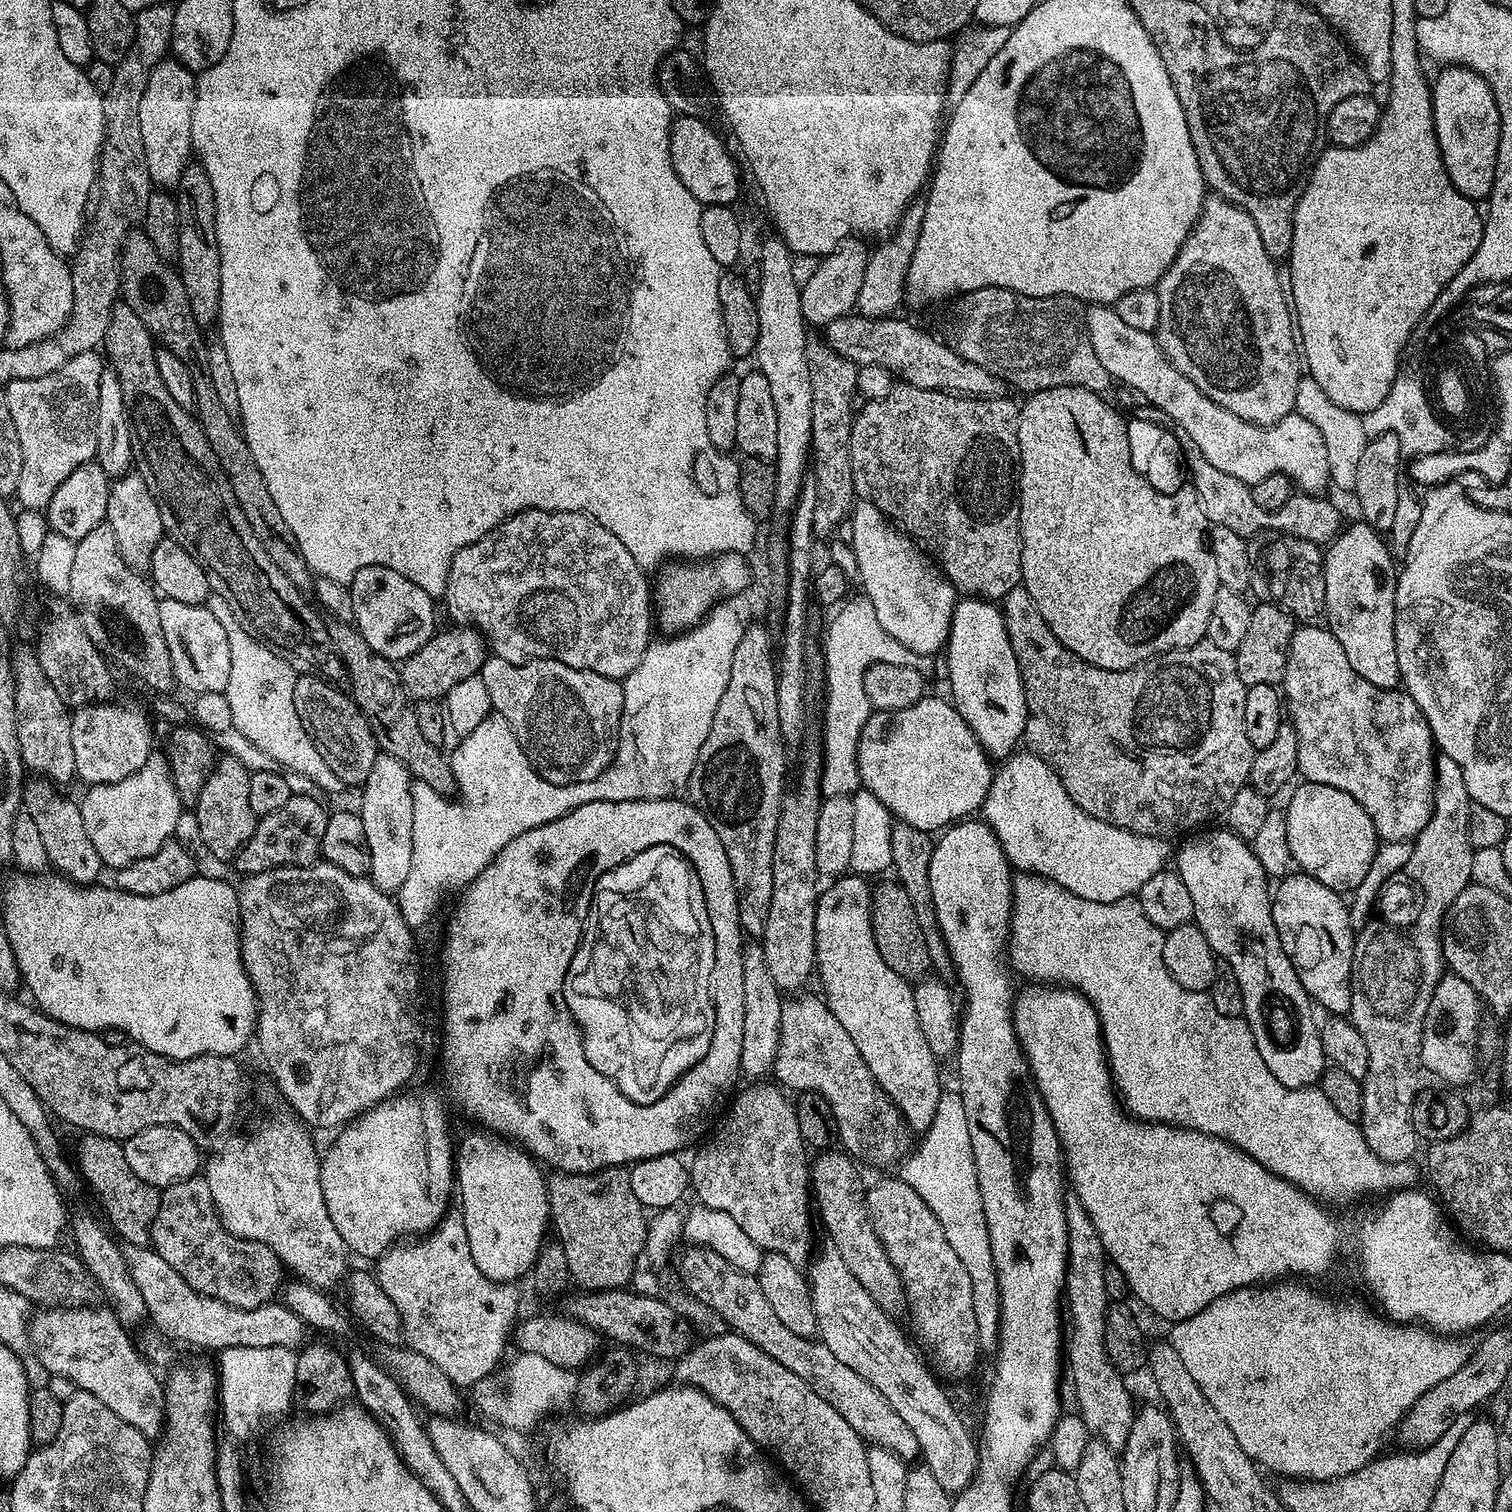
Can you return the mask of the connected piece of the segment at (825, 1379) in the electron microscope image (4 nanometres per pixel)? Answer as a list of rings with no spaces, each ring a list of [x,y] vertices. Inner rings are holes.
[[[688,1246],[685,1249],[680,1256],[680,1280],[684,1283],[685,1290],[694,1299],[701,1300],[710,1311],[717,1312],[728,1323],[727,1327],[736,1335],[746,1338],[754,1346],[758,1346],[763,1352],[770,1354],[770,1358],[774,1358],[774,1362],[782,1362],[782,1366],[786,1366],[786,1370],[790,1370],[790,1374],[798,1374],[798,1378],[802,1378],[802,1382],[806,1382],[806,1386],[810,1386],[810,1390],[814,1390],[814,1394],[818,1394],[818,1398],[822,1398],[822,1402],[830,1402],[830,1406],[834,1406],[834,1410],[838,1410],[838,1414],[842,1414],[842,1418],[846,1418],[846,1422],[850,1422],[850,1426],[860,1435],[861,1440],[877,1448],[890,1450],[906,1462],[915,1461],[920,1456],[918,1438],[915,1436],[914,1430],[910,1430],[910,1426],[906,1426],[906,1421],[894,1411],[894,1406],[890,1406],[890,1402],[886,1402],[886,1398],[882,1398],[882,1394],[878,1394],[878,1390],[874,1390],[874,1386],[870,1386],[870,1382],[866,1382],[866,1378],[862,1378],[862,1374],[854,1374],[854,1370],[850,1370],[850,1366],[845,1366],[839,1358],[834,1358],[834,1354],[830,1354],[828,1347],[821,1344],[819,1339],[799,1336],[794,1334],[794,1330],[788,1329],[774,1315],[774,1310],[770,1307],[770,1302],[766,1302],[766,1294],[762,1294],[762,1286],[756,1281],[753,1273],[743,1272],[730,1266],[730,1262],[726,1262],[726,1258],[722,1258],[722,1254],[714,1254],[714,1250],[709,1248]]]

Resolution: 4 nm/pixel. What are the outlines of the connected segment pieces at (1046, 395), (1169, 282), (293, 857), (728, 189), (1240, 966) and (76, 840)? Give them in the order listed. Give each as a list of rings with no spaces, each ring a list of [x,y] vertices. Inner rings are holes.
[[[1058,386],[1050,390],[1033,392],[1025,399],[1028,401],[1023,401],[1023,403],[1020,404],[1020,417],[1018,418],[1018,446],[1020,447],[1018,495],[1020,498],[1020,549],[1022,550],[1022,574],[1020,578],[1022,587],[1030,594],[1030,598],[1034,598],[1034,606],[1038,606],[1038,614],[1042,614],[1042,618],[1046,618],[1046,626],[1050,626],[1054,638],[1058,638],[1058,642],[1062,642],[1062,646],[1066,646],[1066,650],[1078,654],[1078,658],[1082,658],[1086,662],[1090,662],[1102,670],[1110,670],[1113,672],[1114,670],[1132,668],[1136,664],[1141,664],[1144,660],[1149,660],[1151,656],[1159,656],[1162,652],[1173,652],[1175,648],[1189,648],[1190,646],[1201,643],[1201,641],[1207,637],[1208,627],[1210,626],[1210,614],[1214,610],[1216,595],[1218,595],[1222,589],[1220,586],[1220,579],[1218,578],[1218,569],[1214,566],[1214,554],[1210,547],[1210,525],[1206,518],[1206,514],[1202,510],[1202,506],[1198,502],[1195,492],[1192,491],[1191,487],[1185,486],[1174,494],[1159,493],[1158,490],[1150,486],[1150,482],[1145,475],[1140,475],[1136,472],[1134,466],[1131,465],[1125,417],[1120,417],[1104,399],[1105,397],[1101,395],[1101,393],[1091,392],[1085,388],[1079,388],[1078,386]]]
[[[1208,194],[1204,197],[1204,206],[1200,209],[1200,216],[1190,230],[1182,250],[1178,250],[1174,262],[1166,270],[1166,274],[1162,274],[1160,283],[1155,285],[1159,313],[1158,326],[1154,335],[1162,354],[1166,354],[1169,362],[1179,372],[1186,374],[1186,378],[1190,378],[1190,382],[1194,382],[1194,386],[1198,386],[1198,390],[1206,394],[1206,398],[1230,410],[1230,414],[1238,414],[1238,418],[1248,420],[1252,424],[1277,424],[1282,418],[1293,415],[1296,411],[1295,399],[1298,395],[1298,386],[1302,379],[1302,356],[1298,351],[1298,332],[1294,327],[1294,312],[1290,307],[1289,297],[1286,295],[1286,284],[1282,279],[1281,269],[1279,272],[1276,268],[1279,268],[1277,261],[1273,260],[1270,254],[1266,254],[1266,246],[1262,246],[1262,238],[1258,235],[1258,226],[1254,226],[1254,218],[1250,218],[1246,210],[1230,203],[1223,196]]]
[[[315,795],[291,796],[286,806],[274,810],[274,814],[259,817],[254,834],[234,857],[234,865],[240,874],[253,876],[271,868],[304,868],[307,864],[317,863],[321,859],[322,834],[326,834],[330,812],[316,799]]]
[[[677,115],[672,121],[672,133],[670,134],[670,162],[674,166],[674,174],[694,194],[694,198],[701,206],[710,204],[735,205],[735,200],[740,196],[740,172],[736,169],[736,160],[728,153],[724,140],[707,124],[707,119],[699,116]]]
[[[1224,826],[1213,832],[1204,831],[1208,830],[1189,835],[1192,837],[1181,846],[1174,864],[1174,870],[1182,878],[1194,902],[1192,919],[1202,934],[1206,934],[1206,942],[1210,942],[1213,952],[1232,971],[1234,978],[1238,978],[1238,986],[1242,986],[1243,1019],[1248,1021],[1258,1054],[1262,1054],[1262,1062],[1266,1062],[1266,1070],[1270,1070],[1270,1074],[1274,1074],[1274,1078],[1278,1078],[1278,1082],[1287,1088],[1319,1085],[1326,1061],[1318,1020],[1316,1024],[1312,1017],[1314,1001],[1302,986],[1286,950],[1282,950],[1282,938],[1278,938],[1278,926],[1274,926],[1270,877],[1265,874],[1262,862],[1258,862],[1249,841],[1235,836]]]
[[[32,778],[24,785],[23,811],[34,818],[51,867],[57,873],[67,876],[69,880],[81,886],[92,886],[102,873],[102,865],[98,858],[98,850],[94,850],[94,842],[90,842],[90,834],[86,834],[86,826],[82,822],[80,805],[75,799],[67,800],[59,796],[57,787],[43,778]]]

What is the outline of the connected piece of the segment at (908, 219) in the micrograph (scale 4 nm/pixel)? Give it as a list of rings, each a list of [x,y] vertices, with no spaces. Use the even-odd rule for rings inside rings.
[[[917,198],[904,211],[895,228],[887,233],[877,248],[871,249],[866,262],[866,275],[862,277],[862,286],[858,290],[855,311],[862,316],[888,318],[901,303],[905,303],[904,287],[906,274],[910,270],[910,258],[914,258],[914,246],[918,246],[918,234],[922,234],[922,218],[924,217],[924,200]]]

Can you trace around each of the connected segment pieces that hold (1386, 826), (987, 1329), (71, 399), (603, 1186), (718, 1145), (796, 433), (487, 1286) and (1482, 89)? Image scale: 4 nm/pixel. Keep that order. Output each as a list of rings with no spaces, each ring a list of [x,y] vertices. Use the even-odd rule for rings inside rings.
[[[1324,626],[1297,627],[1290,642],[1286,670],[1282,674],[1283,680],[1282,696],[1286,701],[1286,712],[1298,738],[1298,762],[1296,766],[1299,775],[1309,784],[1334,786],[1334,790],[1342,790],[1346,794],[1350,794],[1350,798],[1354,798],[1358,802],[1358,806],[1362,806],[1362,810],[1366,810],[1366,814],[1370,814],[1370,822],[1374,822],[1374,830],[1381,841],[1398,842],[1399,840],[1407,840],[1411,842],[1415,840],[1417,834],[1426,826],[1426,822],[1430,822],[1430,814],[1434,806],[1436,757],[1438,755],[1437,749],[1434,747],[1432,731],[1418,706],[1418,702],[1414,702],[1414,698],[1403,690],[1379,688],[1374,686],[1374,682],[1366,682],[1366,678],[1362,678],[1362,674],[1358,674],[1354,670],[1354,666],[1350,666],[1350,662],[1346,658],[1346,650],[1342,650],[1338,638],[1334,638],[1334,634]]]
[[[952,1090],[949,1096],[947,1093],[946,1106],[934,1114],[931,1131],[940,1132],[940,1148],[913,1151],[903,1161],[902,1179],[934,1210],[938,1222],[942,1222],[942,1230],[946,1230],[946,1242],[954,1246],[954,1254],[958,1254],[962,1266],[966,1266],[974,1290],[974,1322],[978,1322],[980,1347],[992,1350],[1000,1342],[1000,1287],[994,1270],[994,1254],[990,1250],[986,1214],[982,1210],[982,1190],[978,1190],[978,1170],[974,1166],[974,1146],[970,1146],[966,1106],[959,1091]]]
[[[87,352],[70,358],[62,370],[54,370],[54,374],[46,374],[46,378],[9,382],[3,389],[6,402],[10,402],[14,430],[18,430],[18,442],[22,445],[22,474],[15,494],[21,509],[47,509],[54,490],[58,490],[78,466],[95,461],[98,378],[102,378],[105,370],[101,353]]]
[[[621,1166],[583,1174],[565,1174],[556,1170],[551,1174],[553,1176],[547,1177],[548,1215],[555,1239],[564,1245],[571,1279],[589,1292],[625,1287],[637,1272],[640,1251],[643,1248],[645,1251],[648,1244],[648,1216],[645,1207],[634,1194],[629,1169]]]
[[[756,1082],[753,1083],[756,1084],[753,1086],[753,1088],[748,1088],[745,1090],[745,1092],[737,1091],[735,1093],[734,1099],[731,1101],[731,1103],[733,1102],[733,1104],[730,1105],[731,1103],[729,1103],[727,1105],[727,1108],[729,1107],[728,1113],[725,1114],[724,1121],[722,1121],[720,1124],[720,1129],[718,1129],[716,1133],[714,1133],[715,1131],[711,1133],[711,1136],[713,1135],[712,1140],[705,1139],[703,1143],[701,1143],[699,1147],[695,1149],[695,1151],[697,1150],[696,1157],[693,1158],[692,1162],[690,1161],[690,1188],[692,1192],[696,1191],[696,1196],[698,1199],[700,1199],[697,1201],[699,1201],[699,1203],[703,1205],[703,1207],[713,1208],[714,1210],[722,1210],[722,1214],[730,1214],[730,1218],[734,1218],[734,1222],[738,1222],[738,1226],[742,1226],[742,1230],[746,1230],[746,1235],[749,1236],[750,1242],[754,1242],[755,1244],[757,1244],[765,1253],[777,1252],[778,1254],[782,1254],[786,1258],[790,1258],[790,1262],[794,1262],[795,1264],[804,1266],[807,1265],[809,1261],[813,1259],[814,1256],[814,1247],[812,1248],[812,1218],[814,1222],[814,1216],[813,1213],[812,1216],[810,1213],[808,1213],[808,1204],[810,1208],[810,1156],[807,1156],[807,1154],[804,1153],[804,1151],[806,1151],[806,1145],[803,1140],[802,1134],[799,1133],[799,1118],[796,1116],[797,1105],[793,1103],[792,1100],[791,1102],[788,1101],[787,1098],[783,1096],[783,1094],[785,1095],[785,1093],[781,1091],[779,1087],[776,1087],[777,1089],[771,1088],[770,1085],[764,1083],[768,1082]]]
[[[772,234],[760,248],[758,263],[762,270],[760,289],[754,294],[758,306],[758,346],[754,353],[755,367],[770,382],[770,395],[774,401],[774,410],[778,414],[778,454],[774,461],[776,466],[776,486],[774,489],[774,506],[776,512],[791,513],[796,505],[801,490],[810,472],[810,457],[812,455],[812,411],[814,410],[814,394],[810,390],[810,366],[806,362],[806,350],[810,339],[809,329],[804,323],[800,290],[802,285],[794,282],[792,271],[793,252],[785,245],[779,236]]]
[[[445,1215],[423,1238],[393,1244],[375,1264],[376,1280],[398,1306],[407,1347],[430,1358],[457,1386],[474,1385],[497,1371],[518,1320],[517,1285],[498,1284],[474,1266],[460,1215]]]
[[[1444,66],[1439,69],[1436,80],[1431,81],[1432,109],[1434,110],[1434,130],[1438,138],[1438,150],[1446,166],[1446,174],[1455,188],[1466,198],[1477,202],[1487,201],[1494,186],[1494,174],[1498,162],[1498,142],[1500,141],[1500,111],[1498,102],[1490,86],[1474,70],[1459,66]]]

